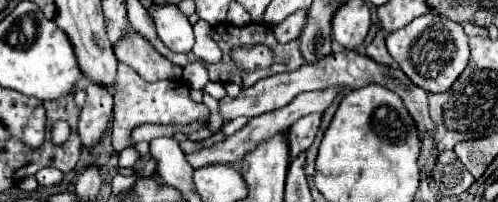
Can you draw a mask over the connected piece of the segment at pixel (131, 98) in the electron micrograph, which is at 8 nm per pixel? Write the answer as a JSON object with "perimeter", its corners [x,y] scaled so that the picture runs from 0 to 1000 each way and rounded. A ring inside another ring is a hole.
{"perimeter":[[[237,322],[237,411],[229,470],[229,619],[225,619],[225,728],[241,757],[253,728],[265,728],[265,639],[273,619],[309,609],[309,619],[382,619],[390,599],[418,599],[422,550],[410,510],[390,510],[382,490],[378,431],[365,401],[317,401],[293,411],[281,371],[269,361],[257,322]]]}

